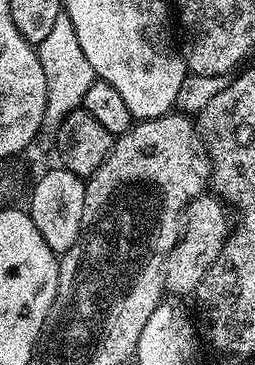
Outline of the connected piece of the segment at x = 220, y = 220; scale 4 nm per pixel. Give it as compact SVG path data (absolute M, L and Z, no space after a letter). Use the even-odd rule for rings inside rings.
M205 194L200 198L192 200L187 209L187 227L184 229L183 235L178 240L176 246L171 250L171 254L165 263L165 286L170 293L174 292L177 296L192 297L196 293L199 282L203 282L203 278L207 274L207 270L211 270L211 266L219 258L219 254L223 250L225 241L229 239L231 231L231 216L227 213L226 205L222 203L216 195Z

